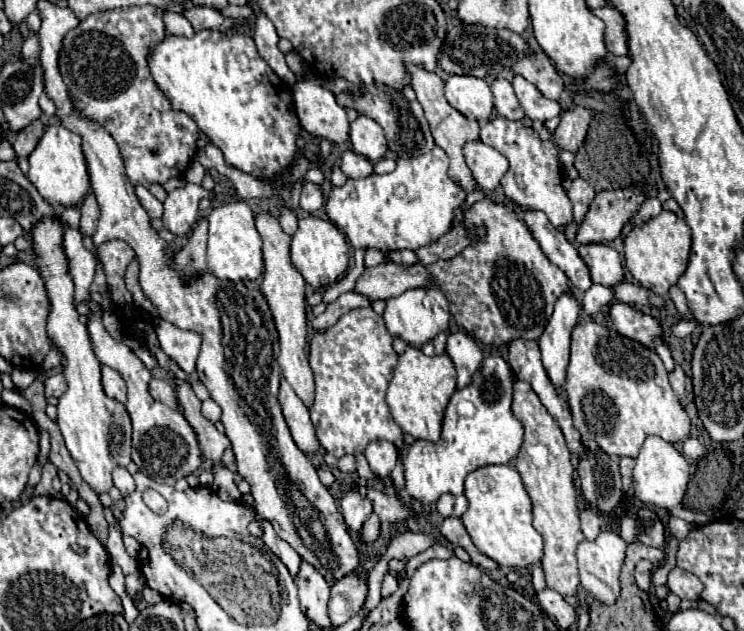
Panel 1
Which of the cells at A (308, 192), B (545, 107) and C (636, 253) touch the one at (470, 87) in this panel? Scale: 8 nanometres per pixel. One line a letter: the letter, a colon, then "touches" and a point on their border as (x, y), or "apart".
A: apart
B: apart
C: apart

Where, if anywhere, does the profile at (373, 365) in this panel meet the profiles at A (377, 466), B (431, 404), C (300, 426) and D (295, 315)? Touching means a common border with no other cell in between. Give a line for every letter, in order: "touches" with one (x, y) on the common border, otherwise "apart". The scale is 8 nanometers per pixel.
A: touches (383, 440)
B: touches (386, 401)
C: touches (314, 427)
D: touches (313, 375)

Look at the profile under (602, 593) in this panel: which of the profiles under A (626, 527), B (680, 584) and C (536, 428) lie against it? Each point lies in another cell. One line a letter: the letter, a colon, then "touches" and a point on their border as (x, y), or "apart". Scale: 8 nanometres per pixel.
A: touches (621, 536)
B: apart
C: touches (577, 562)

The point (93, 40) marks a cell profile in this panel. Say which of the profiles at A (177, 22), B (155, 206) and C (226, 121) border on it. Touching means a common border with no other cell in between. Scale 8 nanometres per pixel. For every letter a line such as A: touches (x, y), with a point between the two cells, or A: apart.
A: touches (164, 23)
B: touches (142, 185)
C: touches (162, 91)

